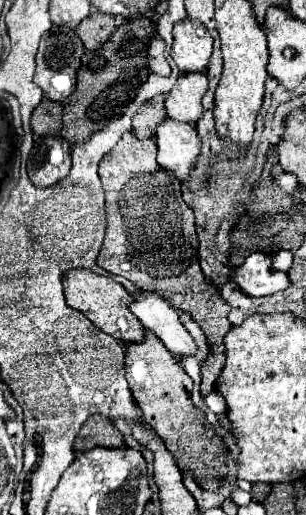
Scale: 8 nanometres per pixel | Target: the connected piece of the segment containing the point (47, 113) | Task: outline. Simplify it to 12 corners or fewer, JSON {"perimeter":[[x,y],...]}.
{"perimeter":[[44,97],[32,113],[36,135],[62,131],[62,103]]}

